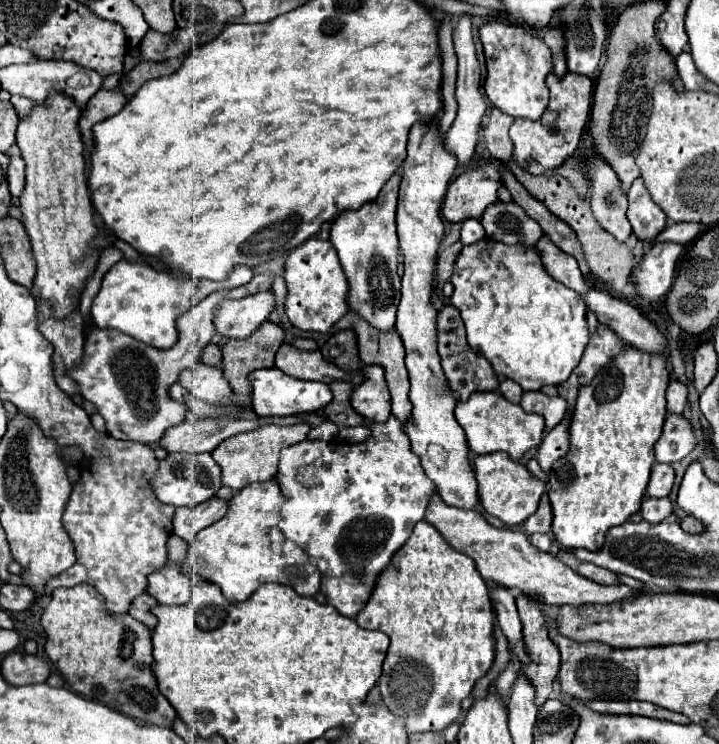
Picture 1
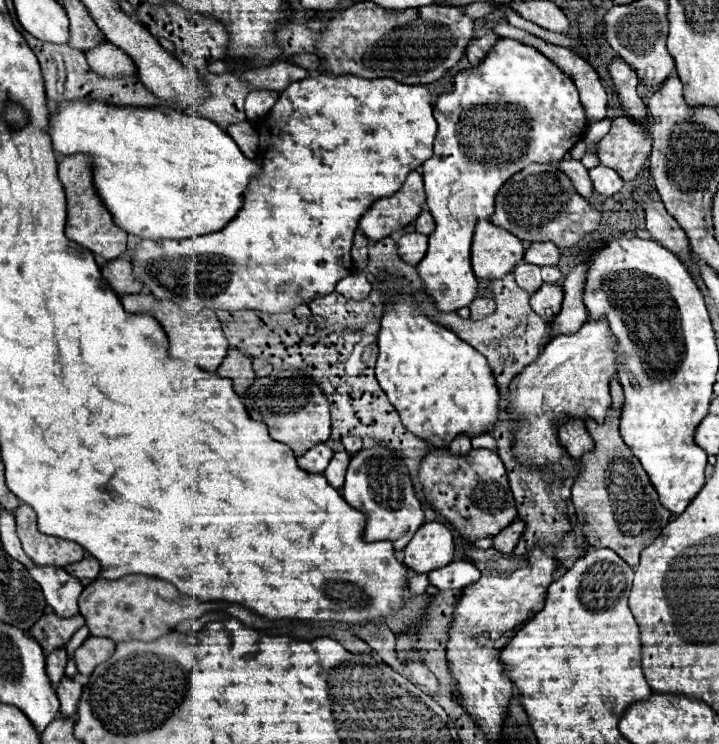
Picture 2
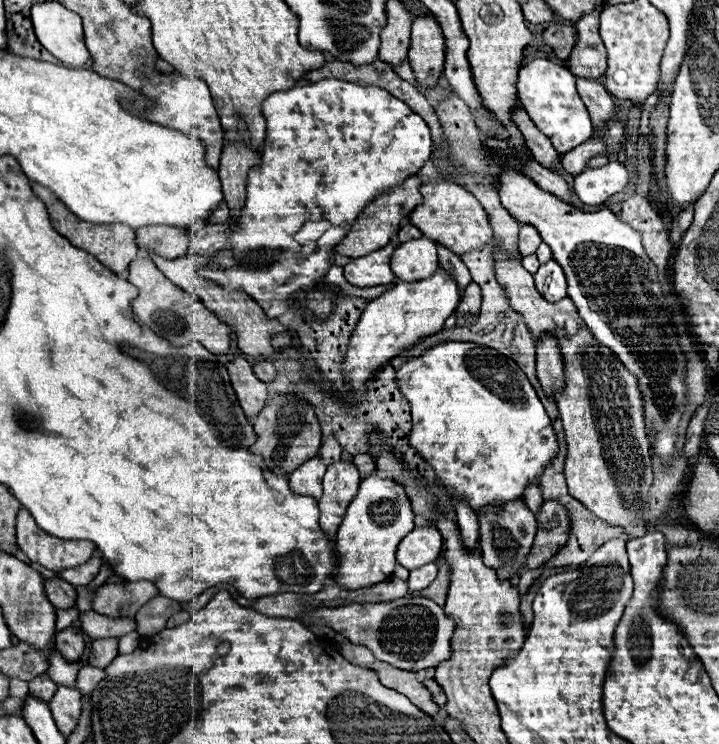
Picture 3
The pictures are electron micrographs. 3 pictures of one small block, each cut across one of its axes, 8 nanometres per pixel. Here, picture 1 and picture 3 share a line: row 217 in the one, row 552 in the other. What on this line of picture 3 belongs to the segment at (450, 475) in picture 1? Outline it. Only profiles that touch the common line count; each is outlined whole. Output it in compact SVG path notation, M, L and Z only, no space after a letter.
M424 526L414 528L398 546L396 558L398 564L402 564L408 570L414 570L418 566L430 564L440 556L442 550L442 536L436 528Z

